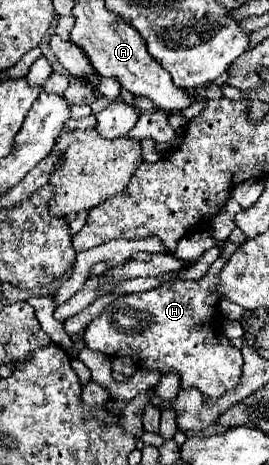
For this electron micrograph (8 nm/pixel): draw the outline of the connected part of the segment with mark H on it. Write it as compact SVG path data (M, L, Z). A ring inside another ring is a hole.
M218 256L218 260L212 264L208 274L200 282L176 280L176 282L166 282L148 292L120 296L84 332L86 348L108 354L108 356L130 356L140 368L158 370L160 374L176 372L180 376L182 390L196 388L202 392L206 400L220 398L222 394L234 390L234 386L238 386L242 378L244 360L242 360L242 352L230 344L230 340L226 338L222 330L218 298L214 298L214 286L218 284L218 272L222 272L222 266L226 264L226 260L228 260L226 256Z

